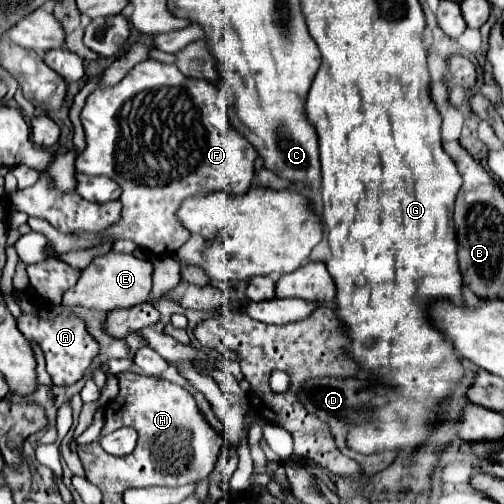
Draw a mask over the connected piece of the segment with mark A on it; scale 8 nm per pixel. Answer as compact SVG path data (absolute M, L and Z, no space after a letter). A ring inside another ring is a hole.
M63 307L61 315L57 315L53 319L43 319L33 313L21 313L21 315L23 317L17 319L17 329L25 335L25 339L29 339L41 347L41 351L45 355L45 363L47 363L47 373L51 375L53 383L67 387L67 385L73 385L75 381L83 379L87 367L99 353L99 343L87 331L85 321L81 317L77 317L71 307Z

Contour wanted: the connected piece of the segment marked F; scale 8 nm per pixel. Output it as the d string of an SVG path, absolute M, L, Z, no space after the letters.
M147 59L147 61L143 61L143 63L137 63L117 85L99 87L99 89L95 89L95 91L87 97L87 103L85 103L83 111L81 111L81 123L83 123L83 127L85 127L87 147L79 153L77 163L75 163L75 169L77 169L79 173L87 173L87 175L107 175L107 177L111 177L113 181L117 181L117 183L121 185L121 189L123 189L123 193L121 193L123 213L121 213L121 219L119 219L113 227L109 227L107 231L103 231L103 233L79 233L81 237L91 239L91 241L93 241L95 237L103 237L103 241L109 241L111 237L113 237L113 239L131 239L131 241L135 241L139 247L149 249L149 251L155 253L155 255L173 255L181 245L187 243L187 239L189 239L189 235L191 235L191 233L187 231L187 227L183 227L183 225L179 223L179 219L177 219L177 215L175 215L177 209L181 207L181 203L183 203L187 197L197 195L197 193L211 193L211 191L221 191L221 193L227 193L227 195L243 195L243 193L251 187L251 179L253 179L253 175L255 175L253 165L255 165L255 159L257 159L257 151L255 151L255 147L253 147L243 135L239 135L239 133L231 127L231 123L229 123L229 119L227 119L227 113L215 103L217 93L219 93L217 85L213 85L213 83L209 83L209 81L203 81L203 79L197 79L197 81L195 81L195 79L187 79L175 65L165 65L165 63L159 63L159 61L155 61L155 59Z

